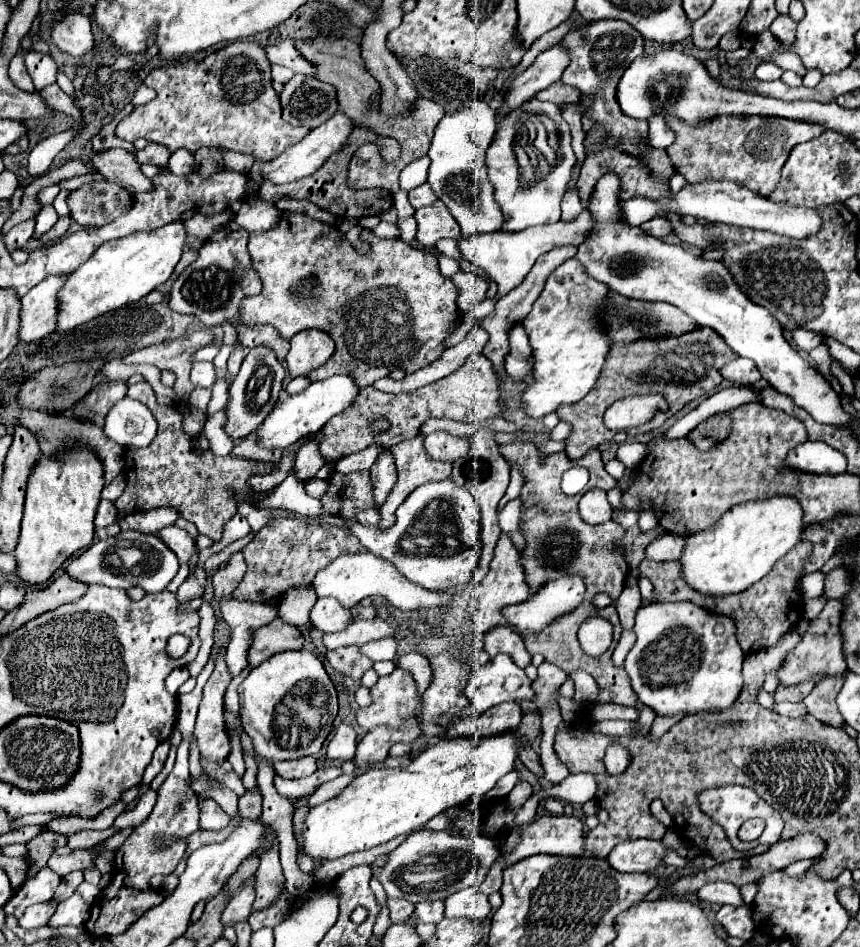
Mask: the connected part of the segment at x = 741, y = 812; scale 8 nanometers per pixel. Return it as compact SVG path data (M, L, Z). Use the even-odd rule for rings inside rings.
M723 786L723 788L711 788L711 790L705 790L701 796L699 796L699 804L701 804L701 810L707 812L717 824L721 824L727 832L727 838L731 840L733 848L735 850L749 850L749 848L755 848L757 844L775 844L781 836L781 830L783 830L783 818L777 810L773 810L761 796L757 796L757 792L753 792L753 788L745 788L745 786ZM749 818L763 818L767 822L767 828L765 832L753 840L753 842L743 842L739 840L737 832L741 828L741 824Z

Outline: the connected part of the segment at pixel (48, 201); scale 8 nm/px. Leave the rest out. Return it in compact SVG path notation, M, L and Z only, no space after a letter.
M54 184L50 187L47 187L37 195L37 199L41 202L42 206L52 205L55 197L60 192L59 184Z

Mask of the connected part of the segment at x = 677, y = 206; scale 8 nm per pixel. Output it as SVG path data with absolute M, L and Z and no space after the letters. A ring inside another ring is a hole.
M701 182L701 184L687 184L681 192L671 194L671 200L653 202L647 198L633 198L623 202L627 224L641 226L645 220L651 220L653 216L663 216L663 212L677 212L679 216L691 214L695 218L705 218L707 222L723 222L733 226L747 226L755 230L769 230L775 234L785 234L791 238L805 238L817 232L821 218L811 208L793 208L793 206L779 206L769 200L765 200L761 194L751 192L749 188L737 184L737 182Z

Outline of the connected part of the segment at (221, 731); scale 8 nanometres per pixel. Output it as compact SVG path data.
M221 646L215 660L215 670L203 688L203 700L195 724L195 738L201 758L207 758L217 764L223 764L231 748L225 716L223 716L223 696L231 682L231 672L225 662L225 652L227 646Z

